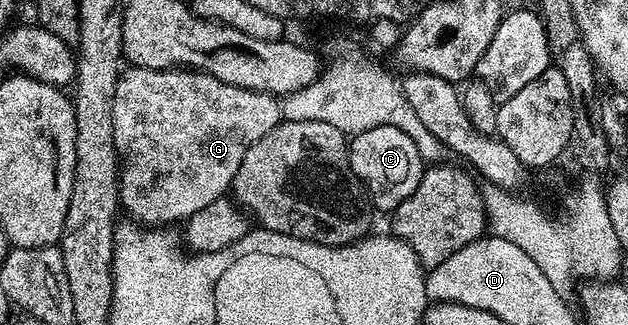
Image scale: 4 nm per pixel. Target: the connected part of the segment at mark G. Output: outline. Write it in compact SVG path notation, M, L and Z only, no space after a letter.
M129 65L114 88L114 144L118 162L118 202L129 219L148 228L183 223L206 204L225 197L250 144L258 144L282 120L282 106L273 95L222 84L201 70L144 70Z

